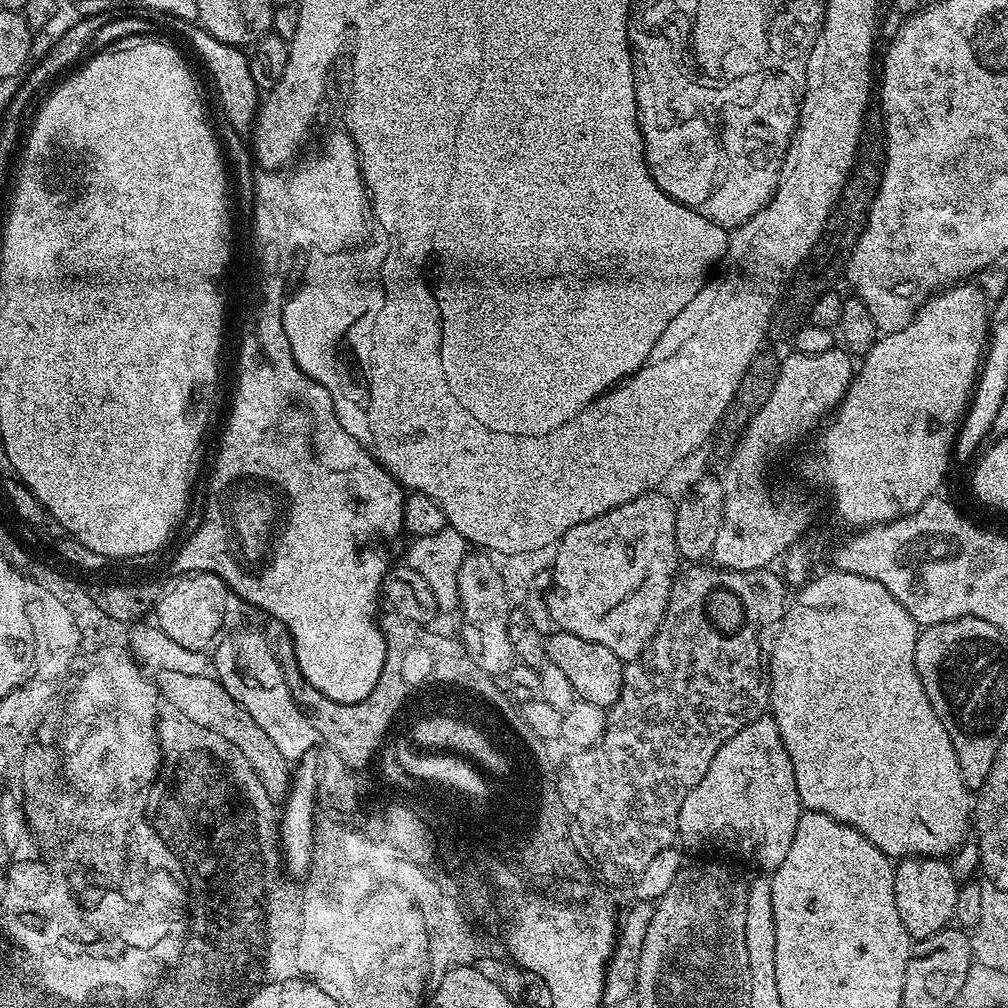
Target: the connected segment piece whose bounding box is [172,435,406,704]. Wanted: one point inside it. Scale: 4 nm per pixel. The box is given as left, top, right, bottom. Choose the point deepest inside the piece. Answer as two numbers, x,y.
327,598

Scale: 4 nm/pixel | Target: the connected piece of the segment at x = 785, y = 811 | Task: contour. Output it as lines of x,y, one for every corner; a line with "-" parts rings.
761,718
738,730
710,762
710,770
686,794
676,822
679,843
688,848
717,848
749,860
764,874
775,872
790,851
802,805
792,763
775,721

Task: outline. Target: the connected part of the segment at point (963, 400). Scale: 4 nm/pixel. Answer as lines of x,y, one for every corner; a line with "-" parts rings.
960,282
955,286
945,287
935,294
929,295
916,310
916,316
904,327
901,332
890,332
881,335
863,359
858,371
852,377
852,383
848,385
848,392
840,402
840,407
835,413
832,425
828,428
828,433
824,436
824,452
832,459
832,470
830,476
830,488
833,493
844,488
844,504
834,504
835,511
841,517
848,512
860,512
860,526
871,526
874,524
887,524
890,520
896,520
900,516
909,516
916,512
932,496
937,495
936,484
944,480
944,475
948,472
948,459
954,456
954,445
957,442
957,425
961,423
966,411
966,405
974,391
977,383
978,373
981,370
982,357
986,351
986,341
989,339
989,315
990,308
986,303
986,297
979,287
972,288
968,282

